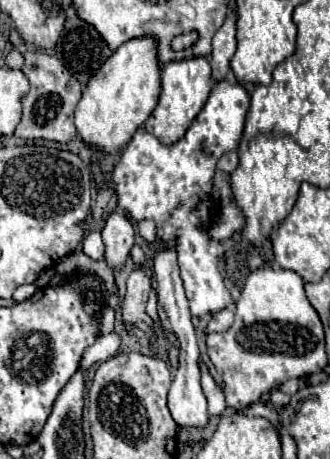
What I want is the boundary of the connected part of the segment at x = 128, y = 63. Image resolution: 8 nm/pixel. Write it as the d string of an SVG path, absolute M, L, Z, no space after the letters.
M150 35L134 37L122 43L98 73L88 81L76 107L76 129L88 145L98 145L108 153L124 147L134 131L150 117L160 97L160 61L158 41Z

